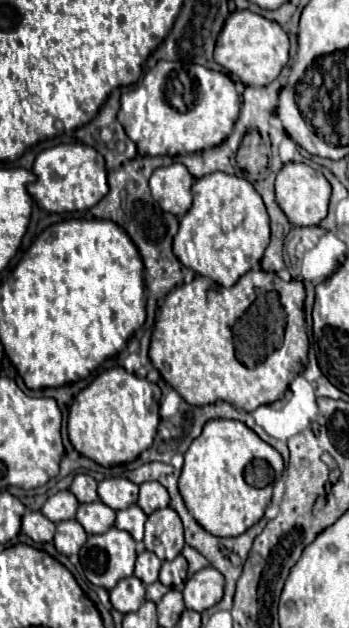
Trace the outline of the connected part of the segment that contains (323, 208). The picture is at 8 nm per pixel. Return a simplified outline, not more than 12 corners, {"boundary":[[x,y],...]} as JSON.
{"boundary":[[308,164],[276,176],[276,202],[294,226],[326,218],[330,182]]}

